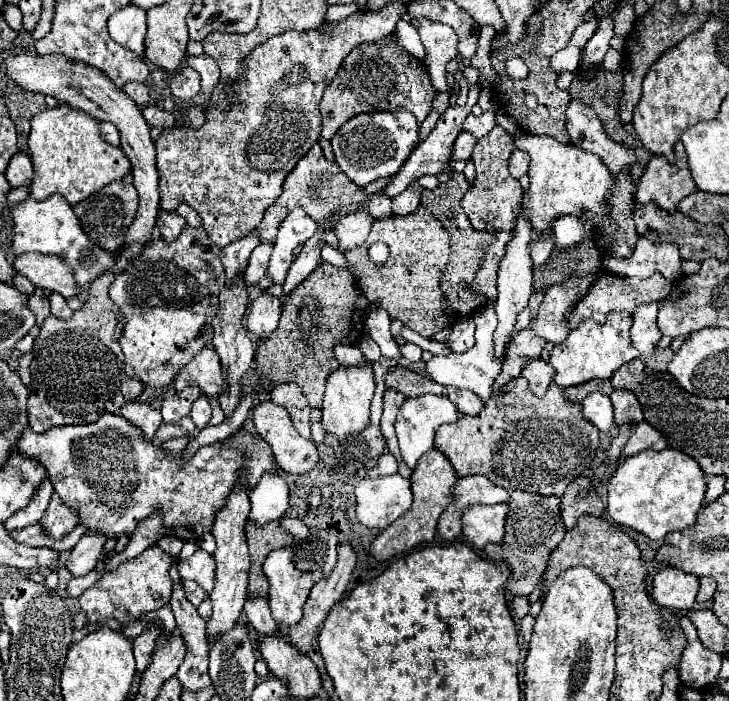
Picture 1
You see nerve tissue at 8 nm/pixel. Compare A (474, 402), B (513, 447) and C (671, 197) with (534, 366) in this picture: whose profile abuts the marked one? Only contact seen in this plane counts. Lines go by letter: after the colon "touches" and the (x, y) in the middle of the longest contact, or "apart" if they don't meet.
A: apart
B: touches (531, 389)
C: apart

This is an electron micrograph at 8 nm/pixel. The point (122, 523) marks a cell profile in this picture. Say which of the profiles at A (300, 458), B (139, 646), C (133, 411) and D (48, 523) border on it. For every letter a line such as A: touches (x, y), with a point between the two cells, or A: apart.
A: touches (268, 447)
B: apart
C: touches (136, 428)
D: touches (67, 505)

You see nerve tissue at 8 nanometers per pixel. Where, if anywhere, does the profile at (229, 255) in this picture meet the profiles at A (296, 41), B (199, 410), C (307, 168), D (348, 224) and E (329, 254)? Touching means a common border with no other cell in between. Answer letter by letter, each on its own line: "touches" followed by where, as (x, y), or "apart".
A: touches (239, 238)
B: apart
C: touches (258, 235)
D: apart
E: apart

